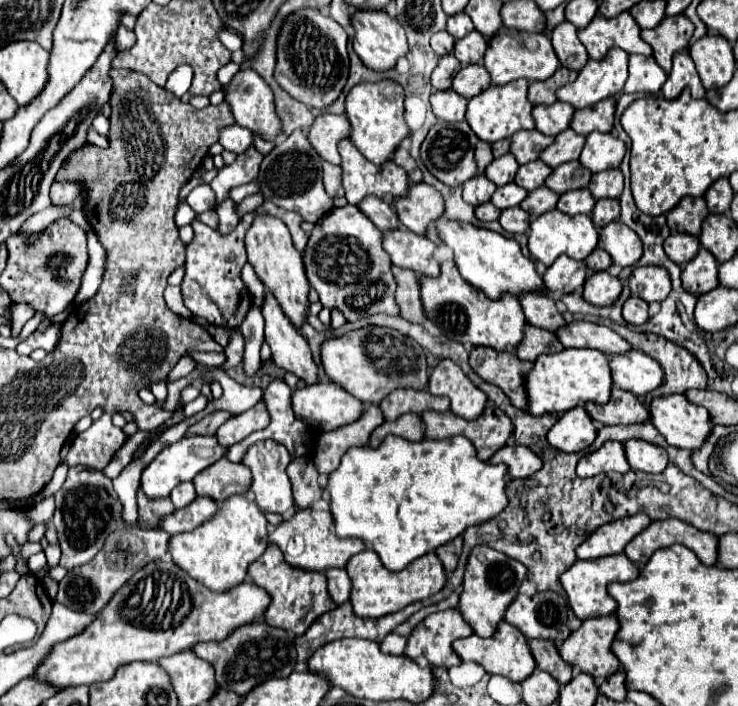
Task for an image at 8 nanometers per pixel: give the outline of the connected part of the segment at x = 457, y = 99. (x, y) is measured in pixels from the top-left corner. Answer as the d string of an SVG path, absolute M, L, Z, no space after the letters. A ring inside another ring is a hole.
M453 89L447 91L435 91L431 93L431 107L437 119L443 121L463 121L465 119L465 109L467 109L467 99L455 93Z

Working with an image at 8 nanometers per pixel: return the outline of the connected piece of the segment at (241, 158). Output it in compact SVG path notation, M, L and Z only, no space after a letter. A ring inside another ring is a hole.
M251 147L249 151L243 151L241 155L237 155L237 159L231 165L225 165L211 181L211 189L217 195L217 205L227 197L227 191L231 187L253 181L257 177L261 161L263 161L263 155L255 147Z

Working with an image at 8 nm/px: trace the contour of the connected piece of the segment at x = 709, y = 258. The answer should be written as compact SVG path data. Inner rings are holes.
M701 247L699 253L685 265L685 269L681 273L683 289L697 297L715 289L719 285L717 265L719 265L717 259L713 259L713 255L709 255L709 251L705 251Z

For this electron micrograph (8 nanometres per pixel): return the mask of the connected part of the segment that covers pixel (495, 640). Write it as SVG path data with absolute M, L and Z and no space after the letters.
M501 621L497 625L495 635L491 635L489 639L483 639L479 635L469 635L465 639L453 641L453 651L459 655L461 661L479 663L479 665L483 665L483 669L489 675L503 675L507 679L513 679L515 683L529 677L533 673L533 669L535 669L535 659L533 659L533 655L529 651L525 635L521 635L521 631L517 627L513 627L513 625L505 623L505 621Z

